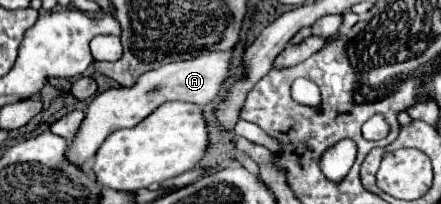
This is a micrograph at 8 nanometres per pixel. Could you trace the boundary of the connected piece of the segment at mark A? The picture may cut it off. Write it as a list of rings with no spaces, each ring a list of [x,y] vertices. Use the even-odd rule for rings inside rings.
[[[232,50],[210,52],[210,54],[198,56],[194,60],[180,60],[180,62],[164,64],[158,70],[144,72],[132,88],[108,88],[108,90],[104,90],[88,106],[86,118],[84,118],[76,138],[70,142],[68,160],[72,164],[78,164],[80,168],[86,168],[88,160],[96,154],[96,150],[102,146],[102,142],[114,130],[132,128],[134,124],[142,122],[152,110],[156,110],[164,102],[182,100],[182,102],[194,102],[198,106],[204,106],[204,104],[216,100],[222,84],[226,82],[228,74],[230,74],[230,58],[232,58]]]

